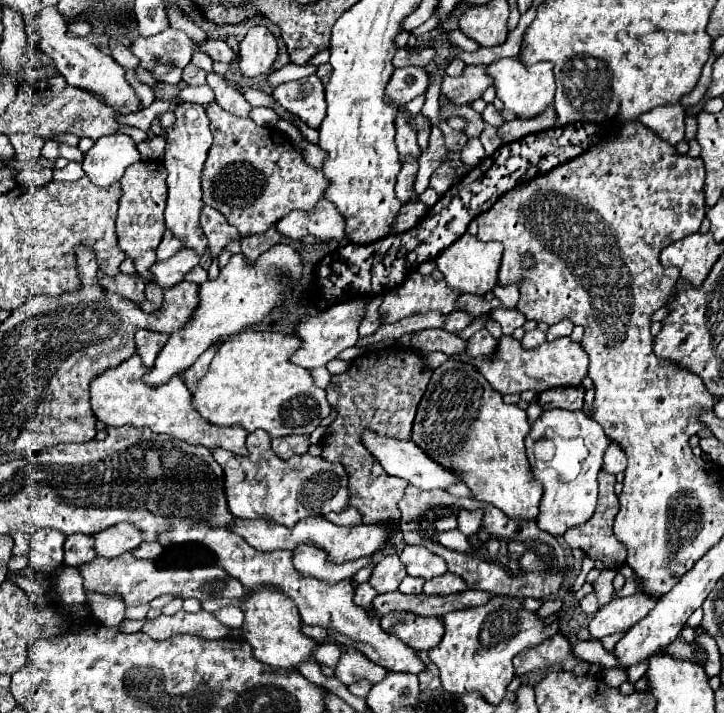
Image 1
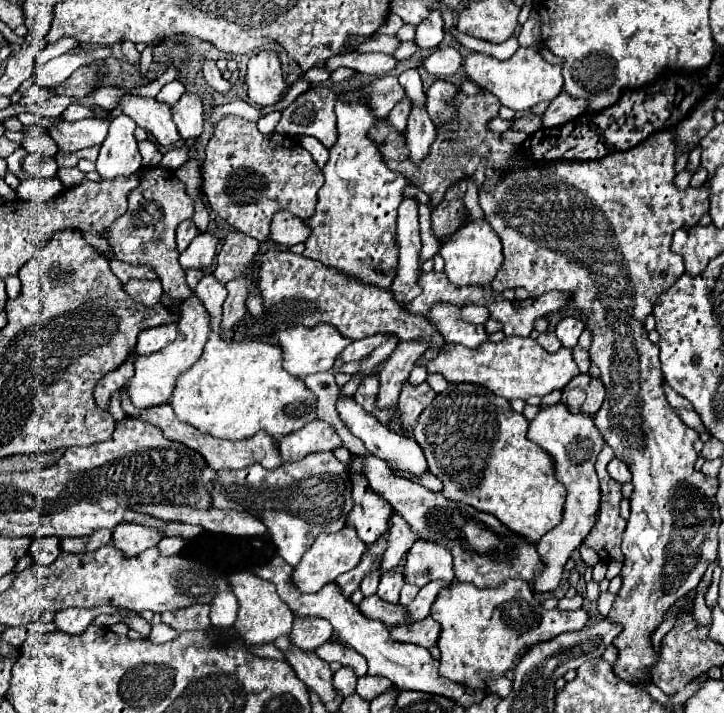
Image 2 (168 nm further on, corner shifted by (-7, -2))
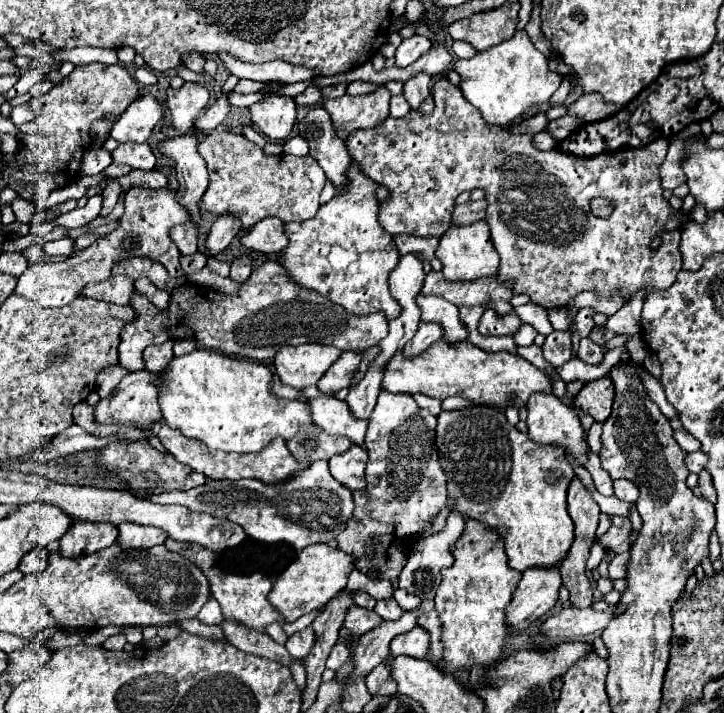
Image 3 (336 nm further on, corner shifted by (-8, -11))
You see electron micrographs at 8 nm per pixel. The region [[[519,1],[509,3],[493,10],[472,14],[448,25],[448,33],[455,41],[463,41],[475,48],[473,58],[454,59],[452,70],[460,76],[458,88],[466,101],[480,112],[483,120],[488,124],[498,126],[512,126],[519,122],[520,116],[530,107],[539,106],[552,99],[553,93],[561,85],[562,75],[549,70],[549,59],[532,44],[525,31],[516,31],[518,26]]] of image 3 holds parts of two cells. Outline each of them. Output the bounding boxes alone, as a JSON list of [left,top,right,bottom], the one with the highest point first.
[[448,1,519,51],[452,31,562,126]]

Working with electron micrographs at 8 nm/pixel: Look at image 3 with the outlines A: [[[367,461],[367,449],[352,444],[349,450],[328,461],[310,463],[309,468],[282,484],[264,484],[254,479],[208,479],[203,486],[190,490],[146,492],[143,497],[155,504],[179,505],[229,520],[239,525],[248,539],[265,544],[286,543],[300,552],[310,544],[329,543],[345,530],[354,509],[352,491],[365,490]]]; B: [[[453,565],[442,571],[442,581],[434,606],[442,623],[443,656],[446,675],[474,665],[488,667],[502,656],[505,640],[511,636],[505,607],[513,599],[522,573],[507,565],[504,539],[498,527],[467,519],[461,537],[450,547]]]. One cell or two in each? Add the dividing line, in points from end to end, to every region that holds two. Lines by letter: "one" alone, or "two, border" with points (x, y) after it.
A: two, border (328, 461), (328, 471), (351, 491)
B: one

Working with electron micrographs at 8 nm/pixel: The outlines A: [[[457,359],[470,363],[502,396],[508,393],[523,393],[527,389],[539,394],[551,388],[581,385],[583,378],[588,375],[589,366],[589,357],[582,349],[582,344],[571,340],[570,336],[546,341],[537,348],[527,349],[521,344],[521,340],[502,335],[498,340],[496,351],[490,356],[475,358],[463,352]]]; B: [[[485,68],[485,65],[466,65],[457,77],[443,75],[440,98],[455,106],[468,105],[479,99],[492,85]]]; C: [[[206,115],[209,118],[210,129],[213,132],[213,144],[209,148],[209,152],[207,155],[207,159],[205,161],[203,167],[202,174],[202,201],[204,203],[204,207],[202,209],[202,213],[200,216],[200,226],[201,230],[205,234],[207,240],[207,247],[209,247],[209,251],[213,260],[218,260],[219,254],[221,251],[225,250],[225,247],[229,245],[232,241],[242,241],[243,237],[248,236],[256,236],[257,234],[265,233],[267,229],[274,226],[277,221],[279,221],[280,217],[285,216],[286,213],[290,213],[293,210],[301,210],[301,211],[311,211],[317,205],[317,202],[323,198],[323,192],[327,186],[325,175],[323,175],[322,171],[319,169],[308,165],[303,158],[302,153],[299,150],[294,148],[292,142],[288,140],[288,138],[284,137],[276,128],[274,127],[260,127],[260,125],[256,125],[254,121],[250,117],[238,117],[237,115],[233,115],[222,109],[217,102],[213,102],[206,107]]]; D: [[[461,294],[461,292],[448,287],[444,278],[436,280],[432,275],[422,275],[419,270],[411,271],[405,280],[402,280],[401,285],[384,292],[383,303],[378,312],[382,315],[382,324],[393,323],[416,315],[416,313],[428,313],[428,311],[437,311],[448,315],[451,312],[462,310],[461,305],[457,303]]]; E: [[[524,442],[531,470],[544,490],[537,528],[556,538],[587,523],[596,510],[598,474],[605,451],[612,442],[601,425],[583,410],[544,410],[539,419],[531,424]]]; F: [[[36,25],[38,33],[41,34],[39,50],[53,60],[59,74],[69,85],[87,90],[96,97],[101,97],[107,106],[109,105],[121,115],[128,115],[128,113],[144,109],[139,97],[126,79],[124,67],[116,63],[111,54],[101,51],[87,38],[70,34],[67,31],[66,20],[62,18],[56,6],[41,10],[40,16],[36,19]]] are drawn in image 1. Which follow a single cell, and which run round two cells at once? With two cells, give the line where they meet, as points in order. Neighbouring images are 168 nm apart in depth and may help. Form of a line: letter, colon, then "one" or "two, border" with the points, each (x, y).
A: one
B: one
C: two, border (204, 205), (215, 208), (236, 228), (242, 237)
D: one
E: one
F: one

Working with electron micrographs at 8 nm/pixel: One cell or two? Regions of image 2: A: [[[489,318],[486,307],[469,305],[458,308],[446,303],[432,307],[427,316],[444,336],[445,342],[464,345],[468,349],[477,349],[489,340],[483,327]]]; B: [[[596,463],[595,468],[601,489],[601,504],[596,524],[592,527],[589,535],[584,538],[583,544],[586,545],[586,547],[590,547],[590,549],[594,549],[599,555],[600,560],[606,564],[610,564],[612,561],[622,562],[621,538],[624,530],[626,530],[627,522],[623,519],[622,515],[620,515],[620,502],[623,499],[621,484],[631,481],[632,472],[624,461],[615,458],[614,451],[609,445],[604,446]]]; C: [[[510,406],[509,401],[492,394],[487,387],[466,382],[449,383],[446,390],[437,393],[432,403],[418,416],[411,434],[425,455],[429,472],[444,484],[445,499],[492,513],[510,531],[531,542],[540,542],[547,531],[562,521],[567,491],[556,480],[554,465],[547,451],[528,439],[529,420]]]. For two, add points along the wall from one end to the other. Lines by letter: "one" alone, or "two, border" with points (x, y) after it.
A: two, border (460, 308), (459, 316), (463, 320), (482, 326)
B: two, border (614, 458), (606, 464), (606, 469), (620, 484)
C: one

